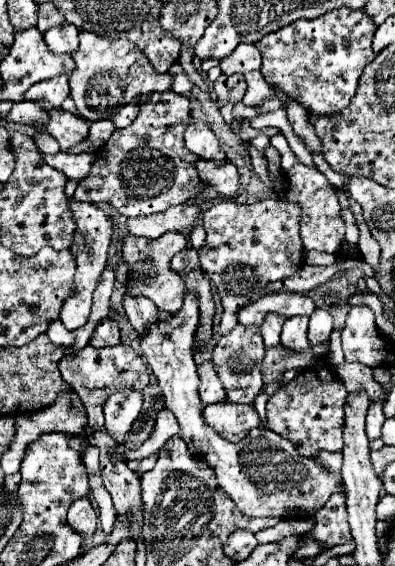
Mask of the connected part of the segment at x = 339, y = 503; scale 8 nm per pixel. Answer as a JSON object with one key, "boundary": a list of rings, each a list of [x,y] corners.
{"boundary":[[[344,490],[338,492],[336,496],[330,496],[324,508],[320,508],[320,512],[314,512],[312,518],[314,518],[314,528],[306,536],[312,536],[312,540],[324,544],[324,550],[352,540],[348,520],[346,520]]]}

